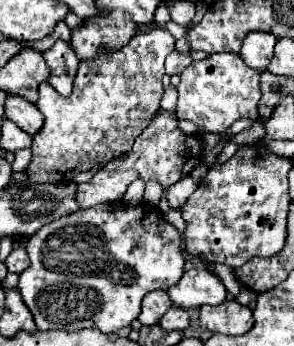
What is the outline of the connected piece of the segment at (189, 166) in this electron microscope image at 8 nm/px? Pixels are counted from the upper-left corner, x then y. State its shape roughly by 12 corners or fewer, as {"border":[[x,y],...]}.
{"border":[[158,112],[128,154],[78,184],[76,204],[122,200],[136,178],[178,182],[202,140]]}

